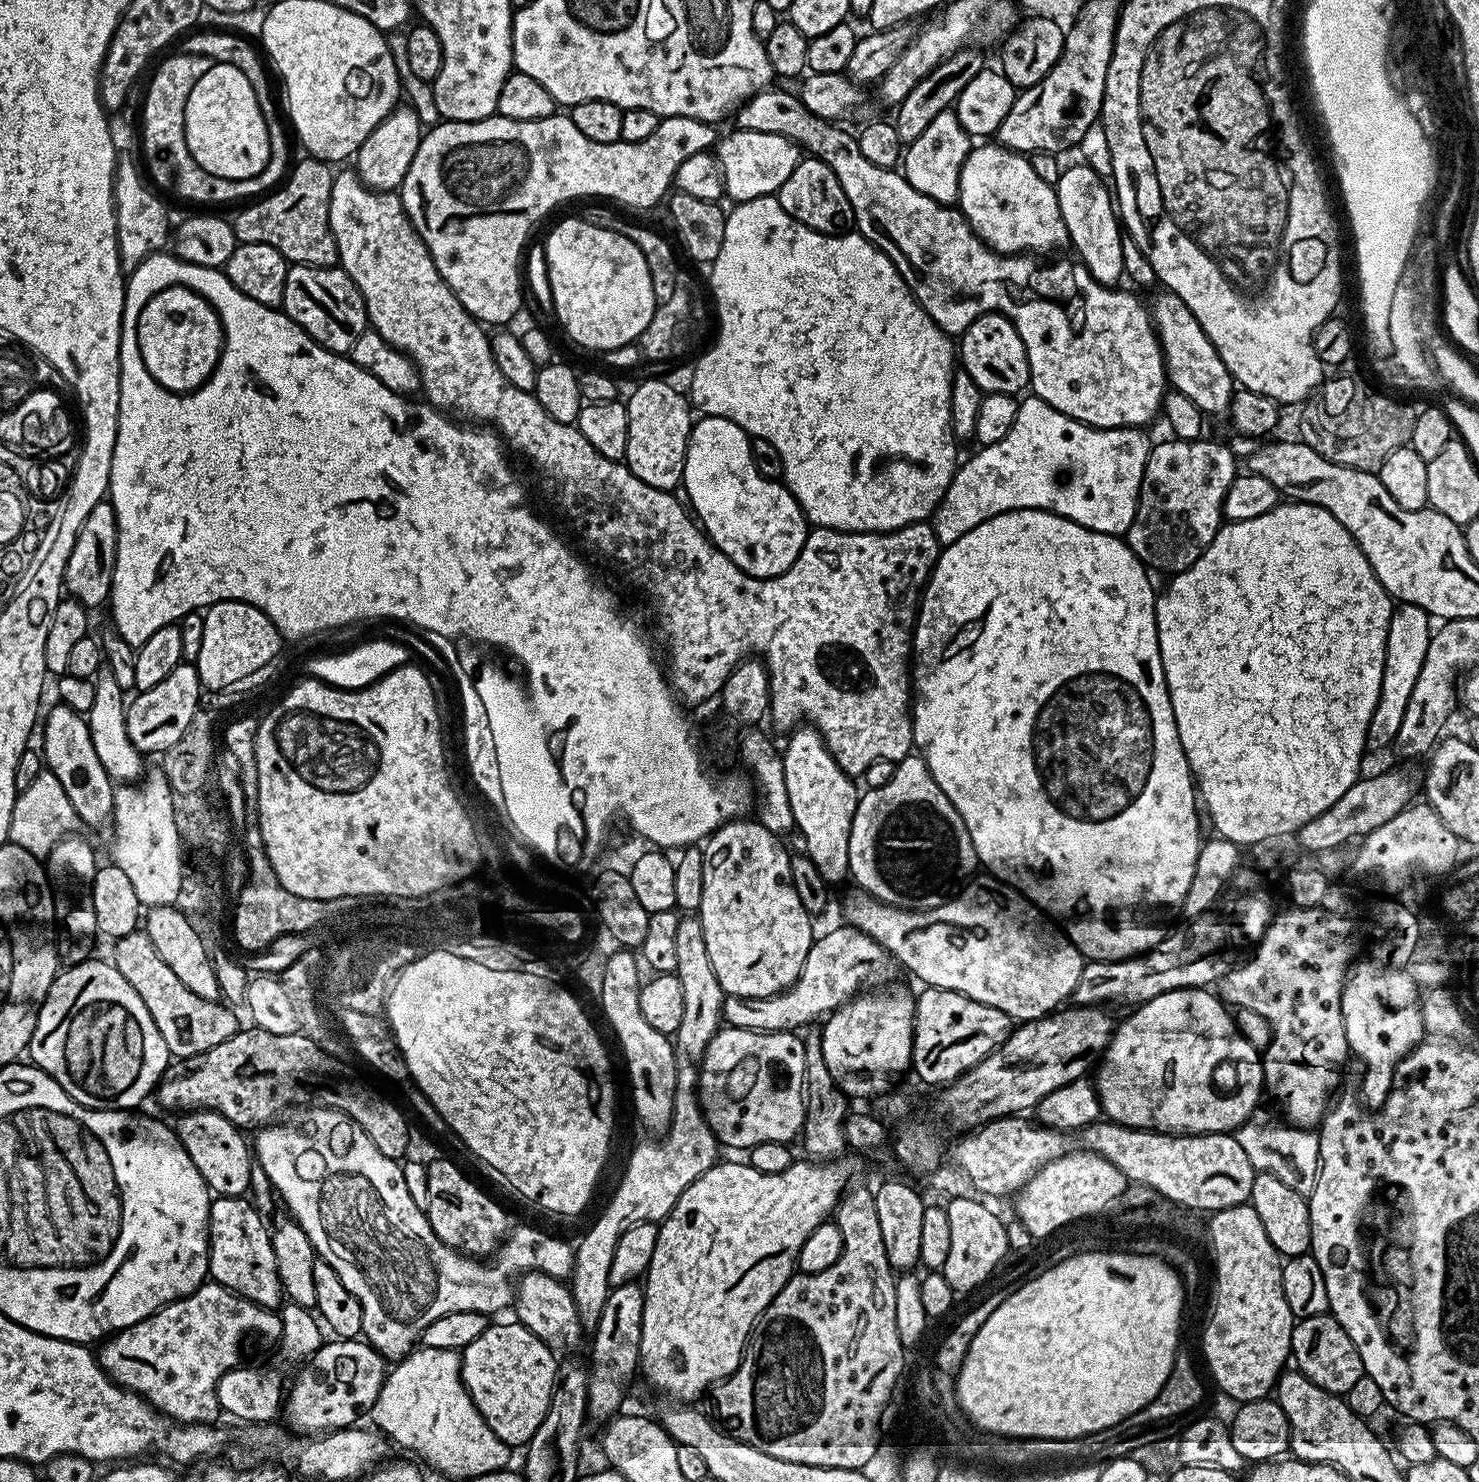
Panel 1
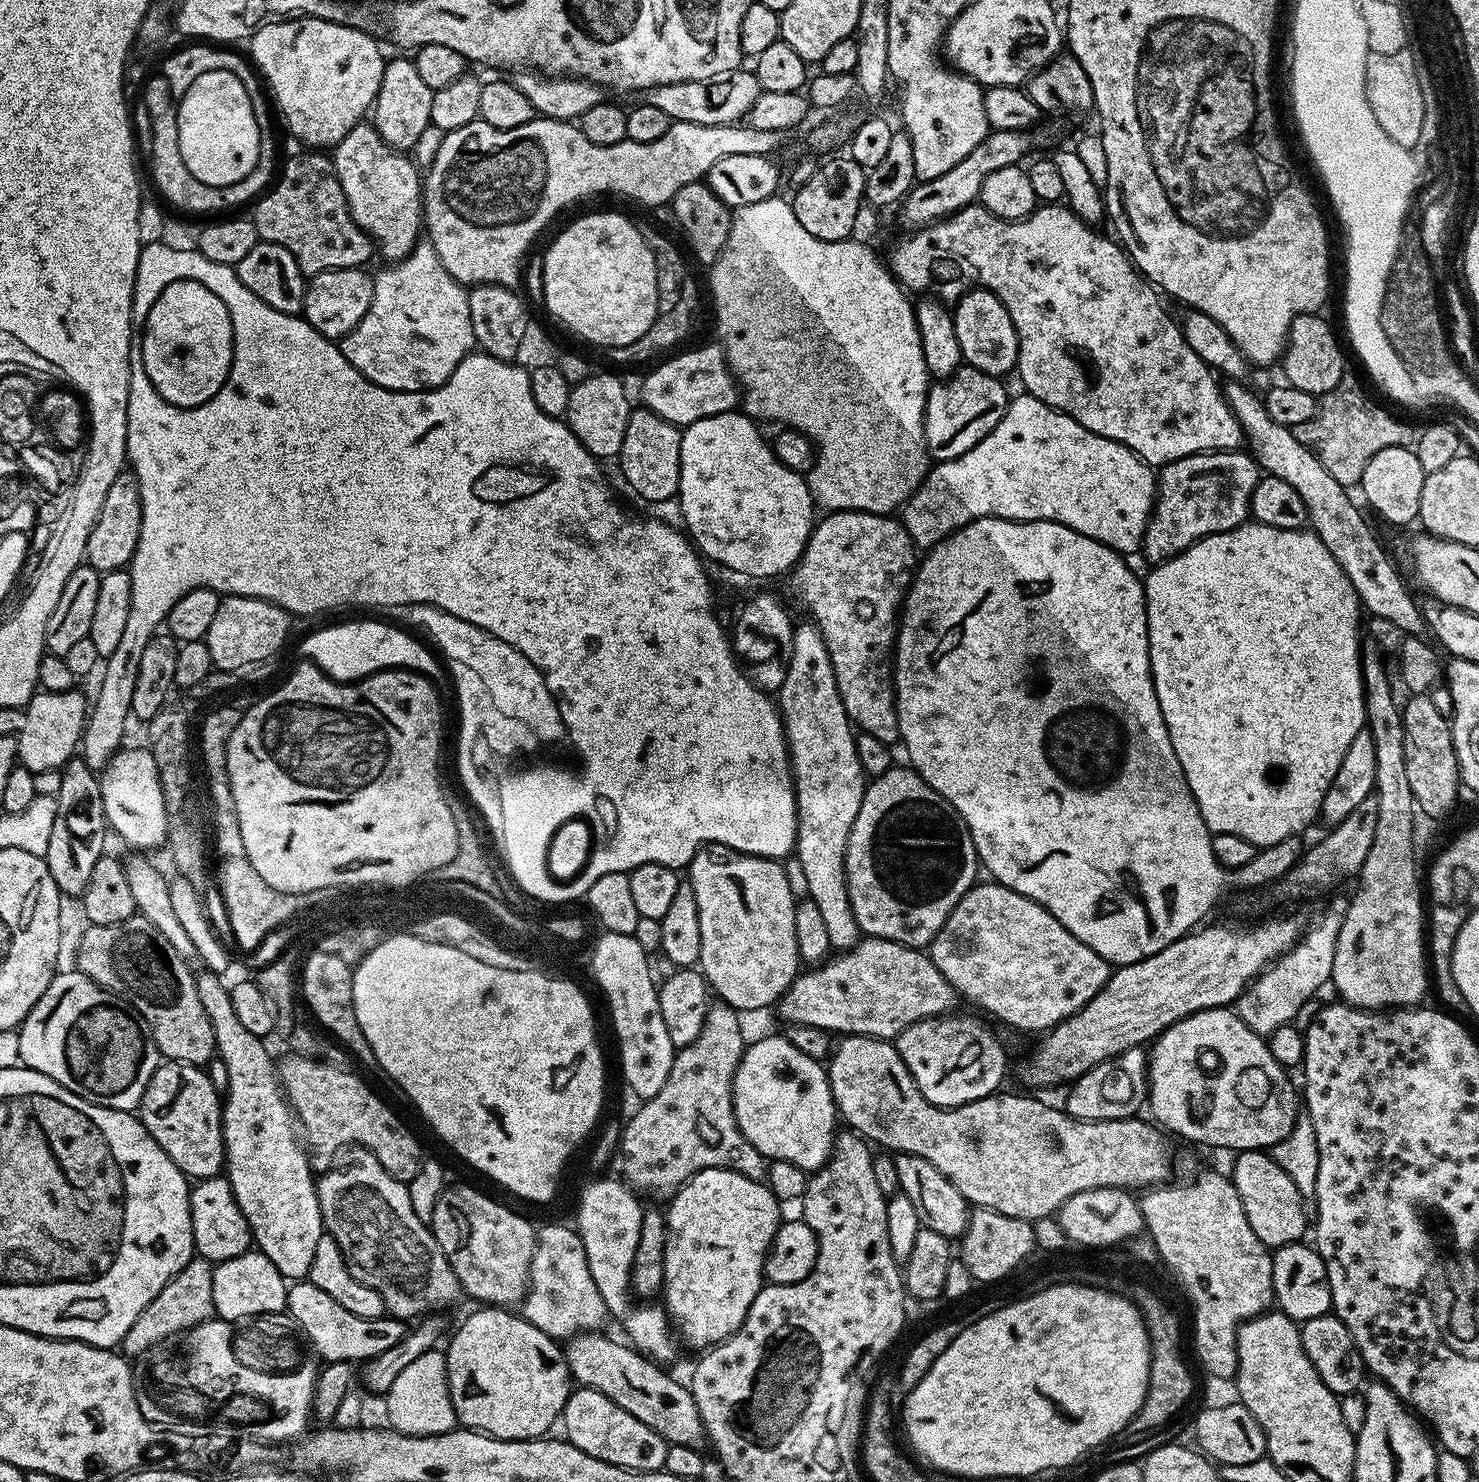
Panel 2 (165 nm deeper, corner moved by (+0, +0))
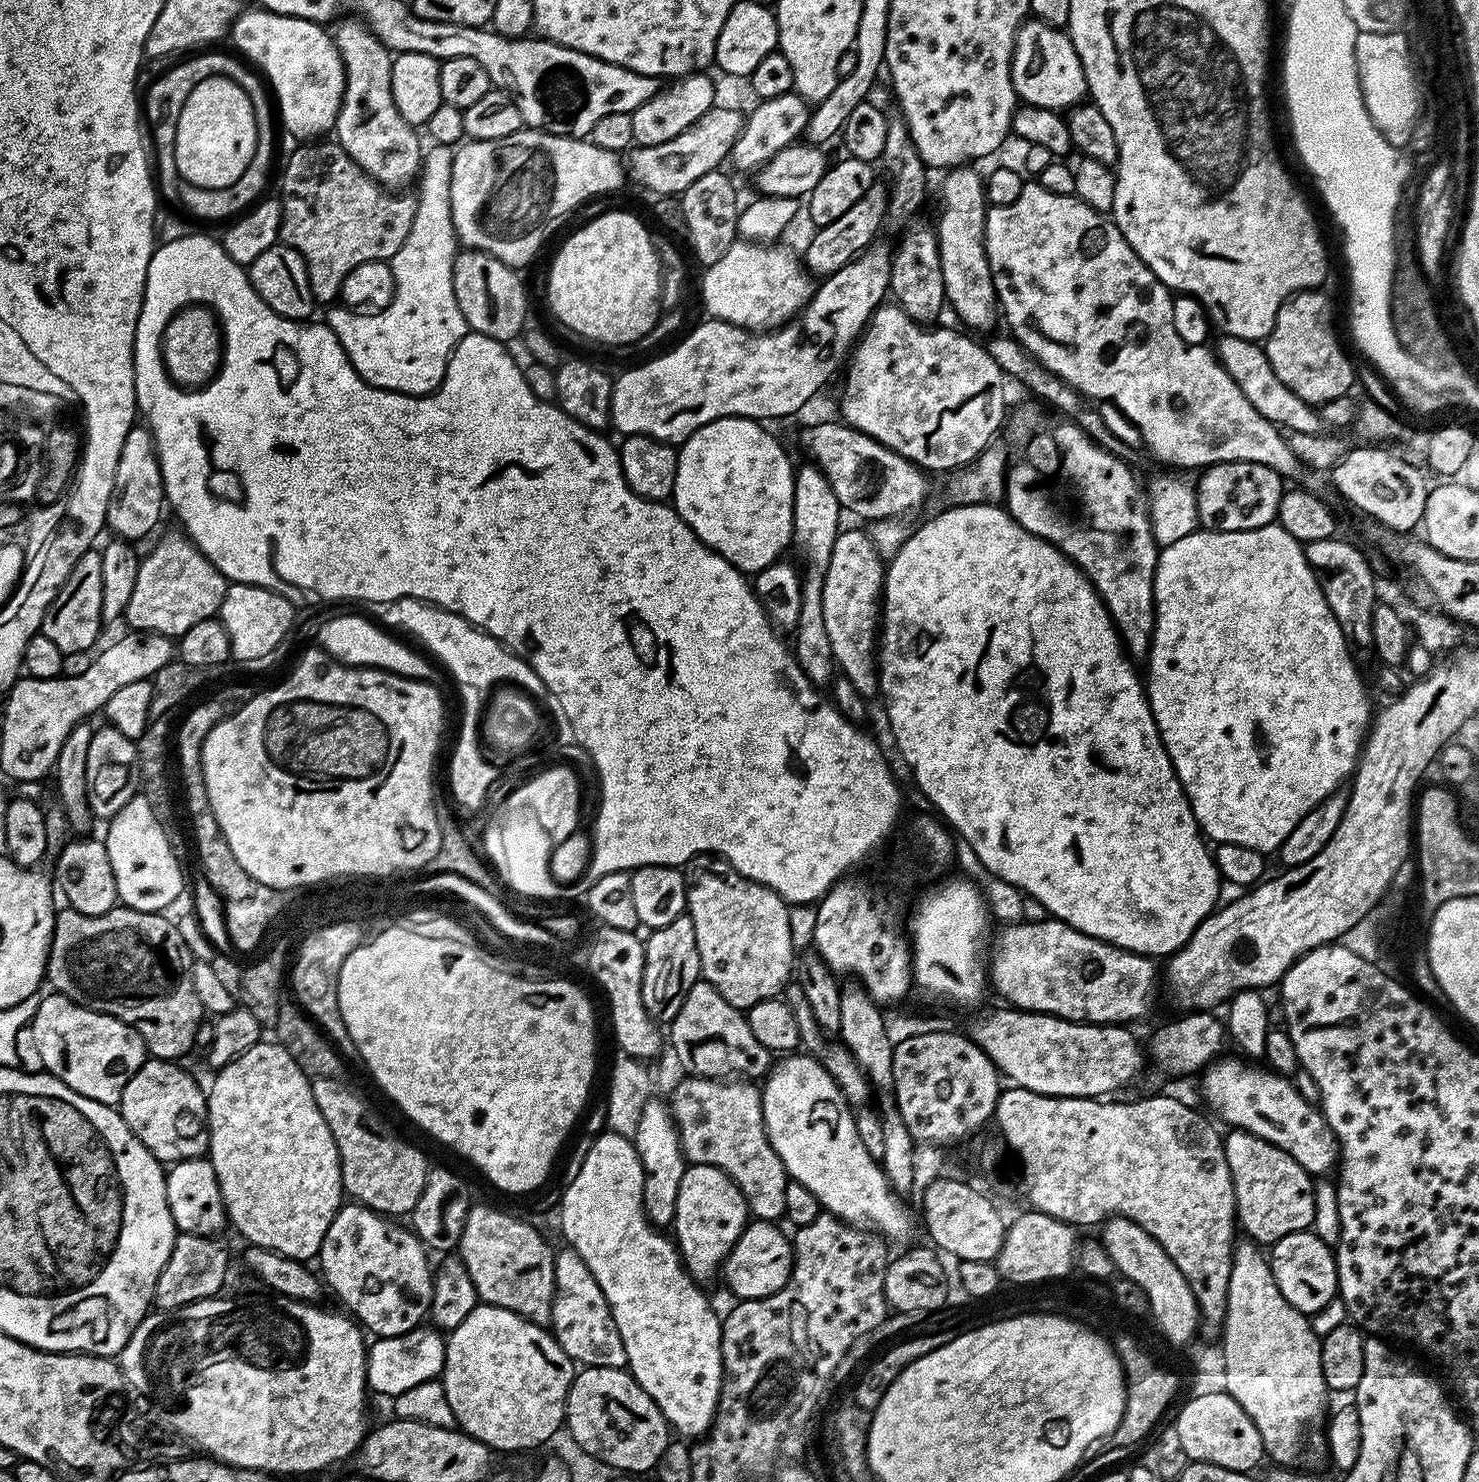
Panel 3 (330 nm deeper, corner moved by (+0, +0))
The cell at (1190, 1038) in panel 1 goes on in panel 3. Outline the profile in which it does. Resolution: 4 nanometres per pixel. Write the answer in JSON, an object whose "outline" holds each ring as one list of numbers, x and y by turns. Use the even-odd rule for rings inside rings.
{"outline":[[1217,1059,1203,1069,1202,1075,1199,1077,1199,1079,1201,1078,1200,1096,1226,1123,1232,1124,1228,1126,1254,1134,1258,1138,1286,1150,1286,1154,1290,1154,1290,1158,1294,1158,1294,1162,1298,1162,1298,1166,1305,1168,1308,1175,1313,1178,1323,1177,1331,1168,1333,1171,1337,1167,1340,1147,1323,1112,1315,1103,1300,1096,1289,1077,1279,1075,1264,1066,1255,1068,1257,1066,1255,1063,1245,1062,1243,1059,1240,1059,1241,1061,1224,1059]]}

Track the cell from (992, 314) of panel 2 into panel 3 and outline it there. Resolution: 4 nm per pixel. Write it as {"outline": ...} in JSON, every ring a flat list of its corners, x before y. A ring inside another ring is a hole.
{"outline":[[957,166,943,173,944,181,940,184,940,196,944,205,940,208,940,221,934,224,936,241,940,247,942,262,942,282,944,298,949,309,956,311,956,316,965,324,963,327,977,328,984,332,995,320,998,320,998,301,994,282,990,274,990,262,984,249,984,218,986,215,985,177,979,176,972,166]]}

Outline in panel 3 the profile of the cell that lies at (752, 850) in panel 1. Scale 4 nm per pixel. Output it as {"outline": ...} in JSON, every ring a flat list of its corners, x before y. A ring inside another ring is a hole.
{"outline":[[700,872,688,886,686,914,694,922,703,979,713,984,730,1006,747,1010,763,1000,779,997,794,976,794,949,790,942,789,905,764,884,748,880,739,872]]}

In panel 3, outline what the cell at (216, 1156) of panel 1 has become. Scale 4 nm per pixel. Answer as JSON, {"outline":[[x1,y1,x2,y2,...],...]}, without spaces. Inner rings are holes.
{"outline":[[145,1059,144,1065,126,1082,122,1098,118,1105,121,1118,130,1126,130,1130,154,1154,154,1158,171,1166,179,1160,198,1160,208,1151,208,1097,205,1089,179,1063,170,1060]]}

